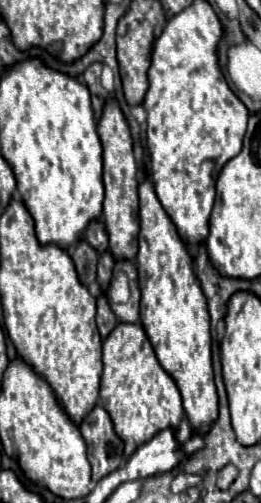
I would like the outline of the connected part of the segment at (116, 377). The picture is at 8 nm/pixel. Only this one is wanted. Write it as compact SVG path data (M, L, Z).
M119 323L113 329L113 333L103 341L103 365L105 367L103 367L103 375L101 375L101 391L99 391L97 405L109 413L117 437L125 443L125 449L123 449L125 457L129 457L139 445L143 445L151 437L155 437L155 433L159 433L163 429L177 431L177 427L183 419L183 405L181 405L179 389L173 383L173 379L161 369L157 357L153 353L153 347L139 323L133 323L133 325Z

